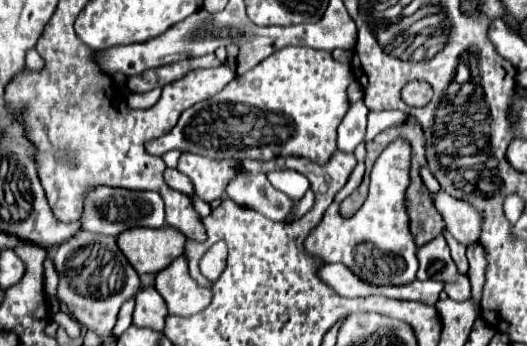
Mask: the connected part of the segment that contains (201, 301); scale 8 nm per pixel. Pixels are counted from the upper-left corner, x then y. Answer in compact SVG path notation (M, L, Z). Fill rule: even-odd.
M177 257L171 265L155 275L155 289L167 303L169 313L193 315L205 309L211 301L211 291L199 287L187 267L187 257Z

